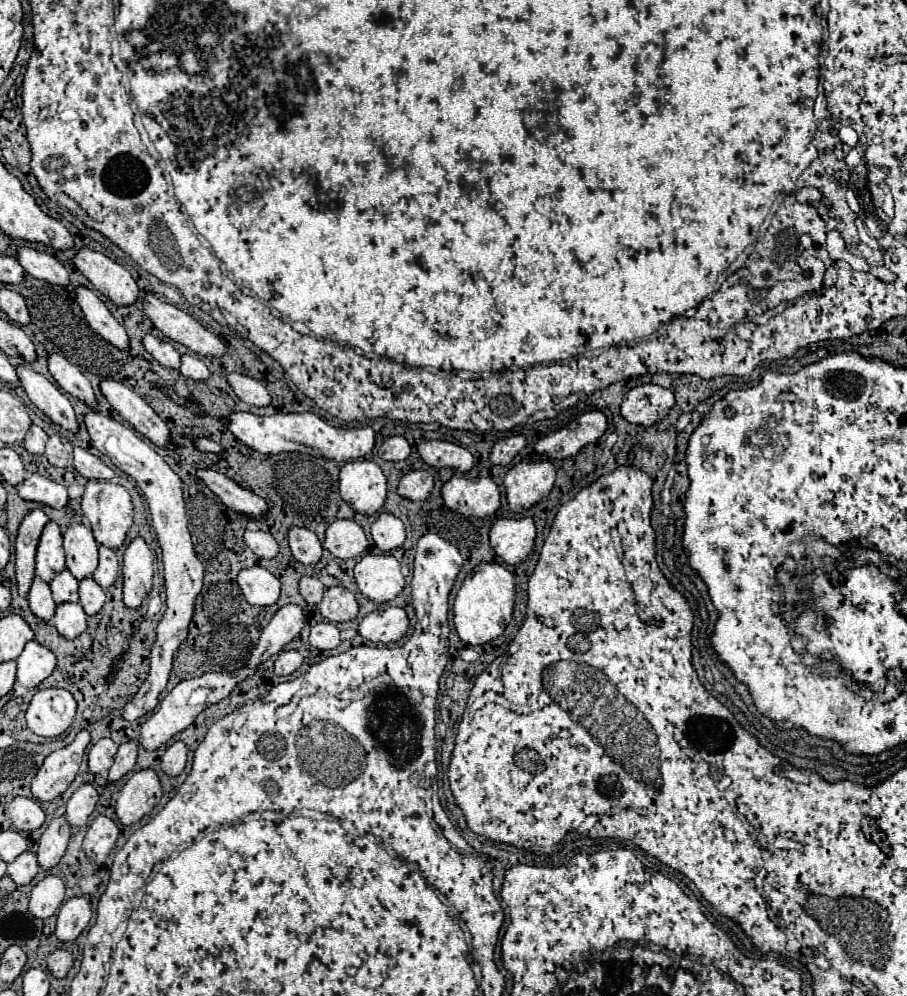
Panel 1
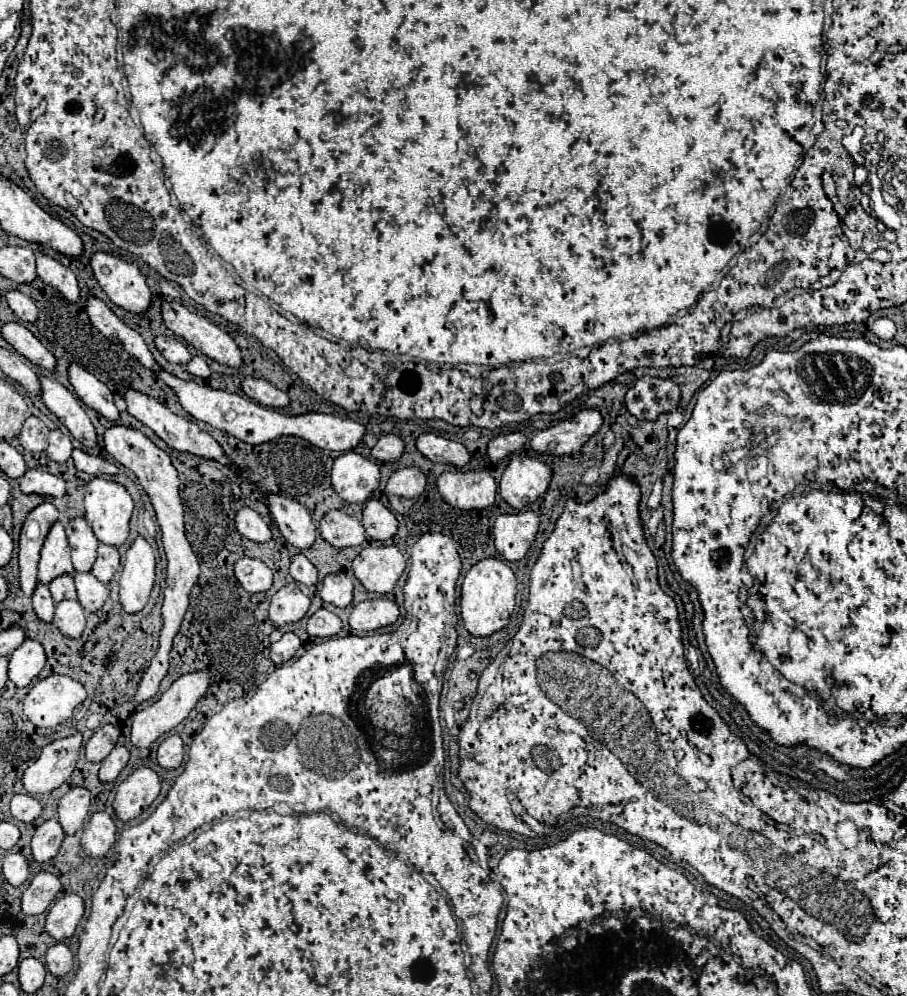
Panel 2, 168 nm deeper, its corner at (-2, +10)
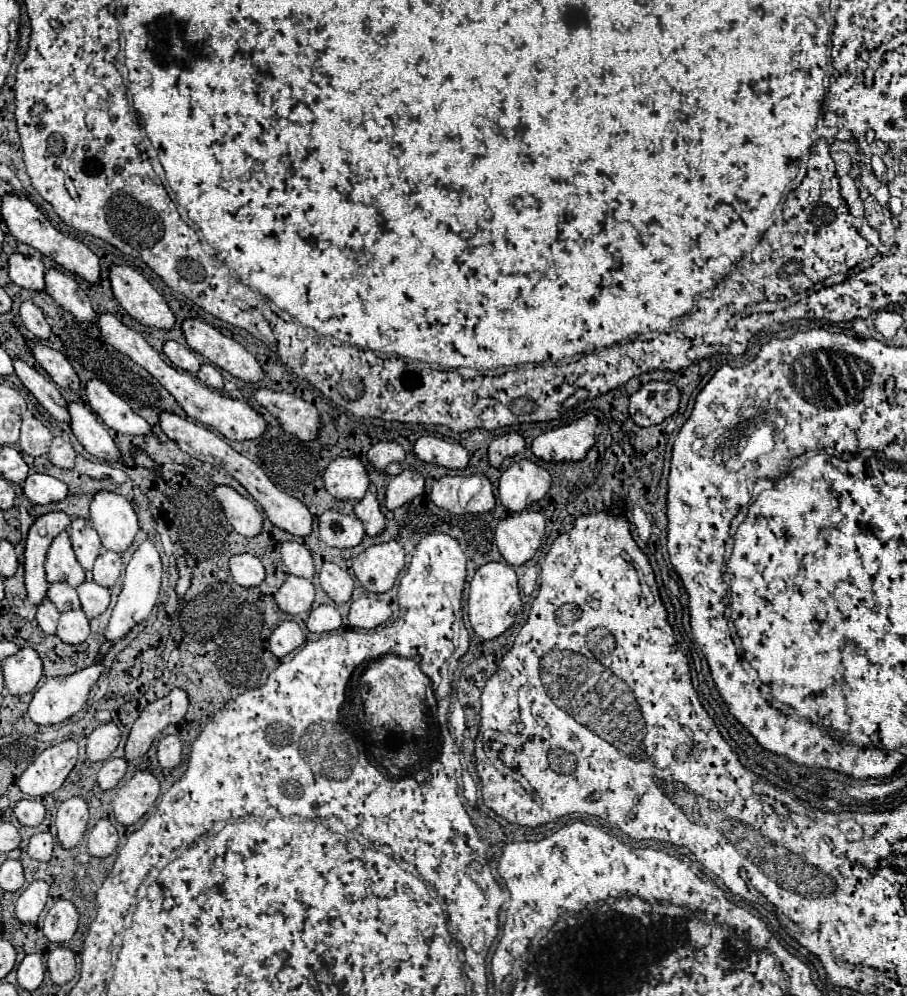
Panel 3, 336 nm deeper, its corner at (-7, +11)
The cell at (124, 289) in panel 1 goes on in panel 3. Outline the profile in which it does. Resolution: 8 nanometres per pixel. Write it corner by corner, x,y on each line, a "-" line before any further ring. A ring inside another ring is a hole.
113,265
109,269
109,281
115,299
133,319
149,327
173,327
175,315
167,307
167,301
137,269
127,265

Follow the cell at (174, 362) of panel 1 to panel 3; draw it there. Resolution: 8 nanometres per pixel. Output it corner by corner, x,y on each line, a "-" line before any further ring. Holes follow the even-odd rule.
165,341
163,345
163,353
183,371
189,371
189,373
197,373
199,367
201,367
201,361
197,357
195,351
191,351
187,345
181,345
177,341

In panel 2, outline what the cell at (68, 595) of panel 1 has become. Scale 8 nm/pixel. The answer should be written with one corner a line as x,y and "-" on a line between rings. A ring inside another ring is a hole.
58,576
48,584
54,602
62,600
76,600
76,588
74,588
74,578
72,576

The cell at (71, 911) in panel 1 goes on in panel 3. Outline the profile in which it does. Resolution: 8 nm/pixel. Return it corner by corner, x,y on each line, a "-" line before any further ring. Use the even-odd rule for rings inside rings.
57,901
43,921
43,933
51,943
65,943
75,935
79,913
71,901

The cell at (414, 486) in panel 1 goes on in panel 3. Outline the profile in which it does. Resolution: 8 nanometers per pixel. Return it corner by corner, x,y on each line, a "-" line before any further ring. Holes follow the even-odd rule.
405,469
397,477
391,477
391,481
387,483
385,505
387,505
387,509
397,509
423,493
425,493
423,475
419,471

